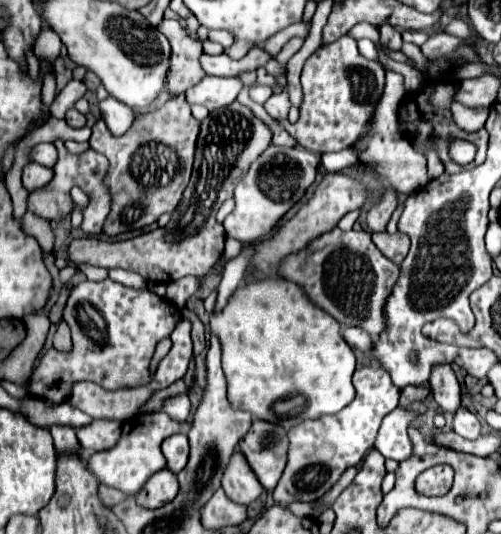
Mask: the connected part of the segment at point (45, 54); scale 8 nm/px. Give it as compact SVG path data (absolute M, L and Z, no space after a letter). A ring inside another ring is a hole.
M42 29L42 33L36 39L36 45L34 45L36 57L42 59L42 61L54 63L58 59L58 55L60 55L60 49L62 49L60 37L52 29Z

